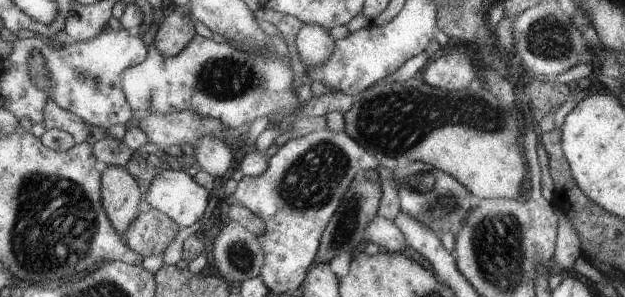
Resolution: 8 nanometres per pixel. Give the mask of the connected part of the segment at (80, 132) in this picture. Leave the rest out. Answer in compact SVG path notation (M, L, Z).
M50 100L42 109L41 123L45 128L62 129L74 137L76 144L88 142L92 130L88 124L80 120L76 115L61 109L54 101Z

